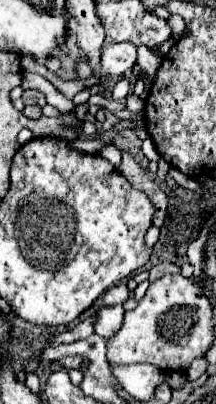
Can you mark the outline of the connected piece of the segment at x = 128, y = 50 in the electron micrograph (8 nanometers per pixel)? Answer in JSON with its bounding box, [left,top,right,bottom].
[101,44,137,76]

